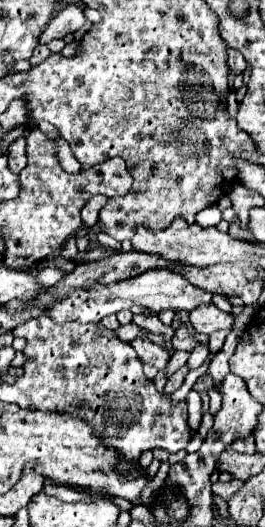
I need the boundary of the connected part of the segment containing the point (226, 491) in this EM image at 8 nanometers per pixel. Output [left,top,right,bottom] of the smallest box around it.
[212,480,244,500]

